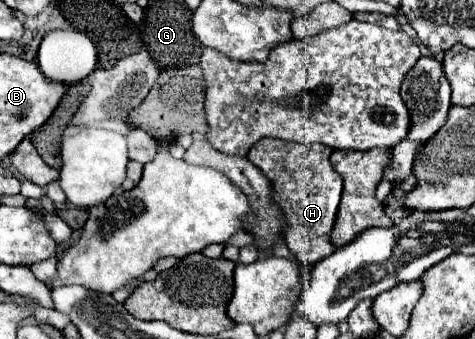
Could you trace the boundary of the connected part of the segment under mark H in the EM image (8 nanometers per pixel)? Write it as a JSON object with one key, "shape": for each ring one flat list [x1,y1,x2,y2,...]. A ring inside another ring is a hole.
{"shape":[[262,138,248,152,248,160,260,168,272,184,272,202,282,210,286,222,282,232,286,246,304,264,316,264,318,254,334,252,334,246,330,244,330,232,342,194,342,178,334,172,328,160,330,154,332,148,324,144,304,146,278,138]]}

